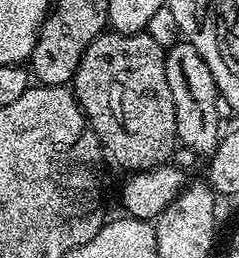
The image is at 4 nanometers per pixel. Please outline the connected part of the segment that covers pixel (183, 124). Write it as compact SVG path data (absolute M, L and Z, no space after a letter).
M186 42L174 44L165 52L165 78L169 78L169 91L173 94L173 110L177 114L178 143L182 147L184 144L185 147L192 148L195 152L213 153L221 139L221 131L219 132L221 121L217 118L217 98L220 95L213 82L213 74L209 71L209 65L205 63L205 58L197 54L192 44Z

